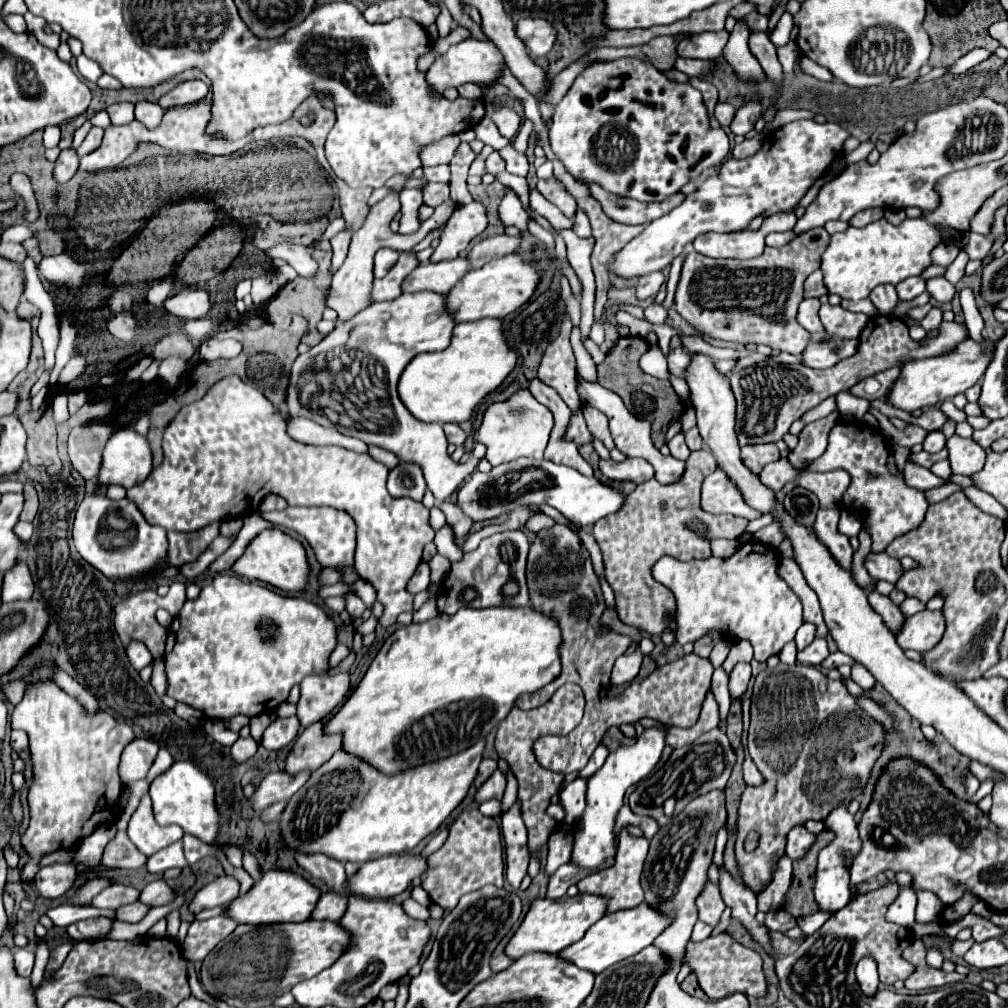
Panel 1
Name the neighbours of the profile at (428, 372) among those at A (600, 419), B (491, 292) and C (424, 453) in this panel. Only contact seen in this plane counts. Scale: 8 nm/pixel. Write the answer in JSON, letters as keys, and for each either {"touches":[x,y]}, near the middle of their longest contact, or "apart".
{"A":"apart","B":{"touches":[482,318]},"C":{"touches":[404,370]}}

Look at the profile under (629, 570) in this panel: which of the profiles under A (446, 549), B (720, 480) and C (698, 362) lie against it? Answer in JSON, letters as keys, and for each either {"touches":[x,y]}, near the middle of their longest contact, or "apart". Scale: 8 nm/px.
{"A":"apart","B":{"touches":[716,513]},"C":{"touches":[711,454]}}

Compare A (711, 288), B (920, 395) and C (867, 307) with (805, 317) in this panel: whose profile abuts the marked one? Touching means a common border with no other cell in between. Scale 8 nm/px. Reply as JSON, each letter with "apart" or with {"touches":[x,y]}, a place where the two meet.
{"A":{"touches":[800,324]},"B":"apart","C":"apart"}

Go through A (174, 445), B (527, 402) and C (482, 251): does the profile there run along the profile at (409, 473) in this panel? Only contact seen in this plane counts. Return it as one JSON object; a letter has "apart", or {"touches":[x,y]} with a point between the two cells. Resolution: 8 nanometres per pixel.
{"A":{"touches":[398,497]},"B":"apart","C":"apart"}

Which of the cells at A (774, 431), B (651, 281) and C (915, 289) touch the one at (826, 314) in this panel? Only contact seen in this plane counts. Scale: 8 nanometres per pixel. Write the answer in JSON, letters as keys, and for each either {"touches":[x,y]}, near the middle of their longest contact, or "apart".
{"A":{"touches":[863,327]},"B":"apart","C":"apart"}

